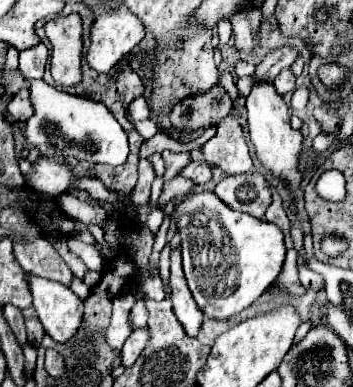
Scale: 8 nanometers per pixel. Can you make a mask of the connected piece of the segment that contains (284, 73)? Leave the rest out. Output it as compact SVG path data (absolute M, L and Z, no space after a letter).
M283 68L283 70L277 74L277 78L273 80L273 84L275 84L277 92L285 96L287 92L295 90L295 74L291 72L291 68Z

